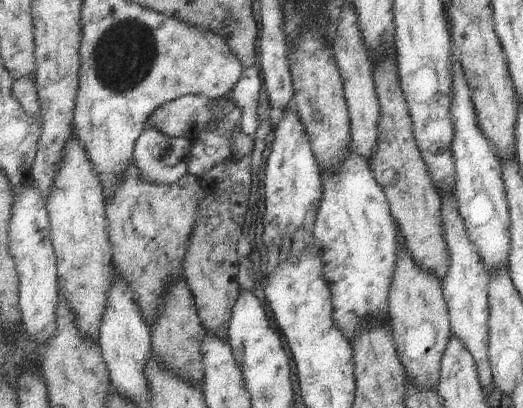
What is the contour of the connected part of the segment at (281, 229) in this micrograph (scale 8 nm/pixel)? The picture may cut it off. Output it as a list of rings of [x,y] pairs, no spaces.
[[[290,106],[289,109],[285,109],[283,120],[276,129],[274,140],[275,142],[272,144],[271,154],[267,159],[264,170],[266,213],[263,220],[263,242],[269,248],[272,248],[272,245],[275,244],[279,249],[281,244],[283,244],[283,237],[291,241],[301,228],[305,228],[305,220],[307,220],[309,214],[317,216],[323,200],[324,184],[322,168],[319,166],[313,146],[310,143],[310,136],[307,134],[306,128],[298,117],[295,108]]]

